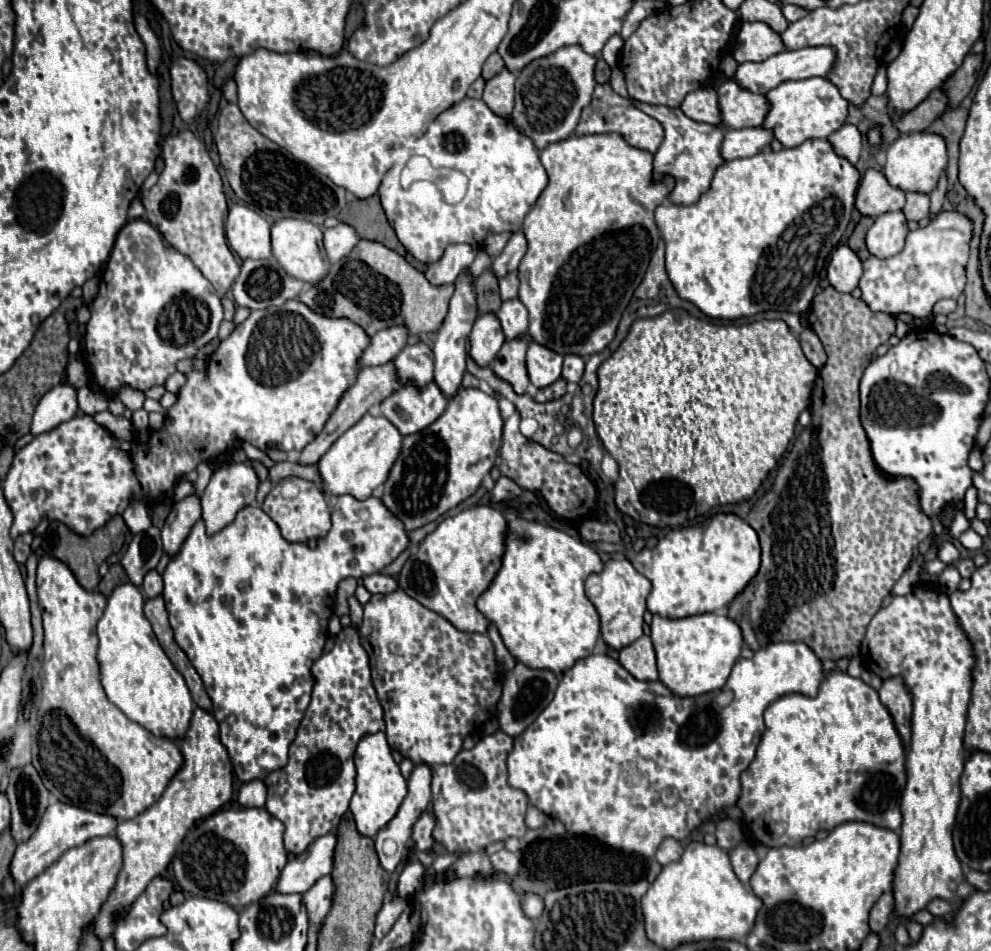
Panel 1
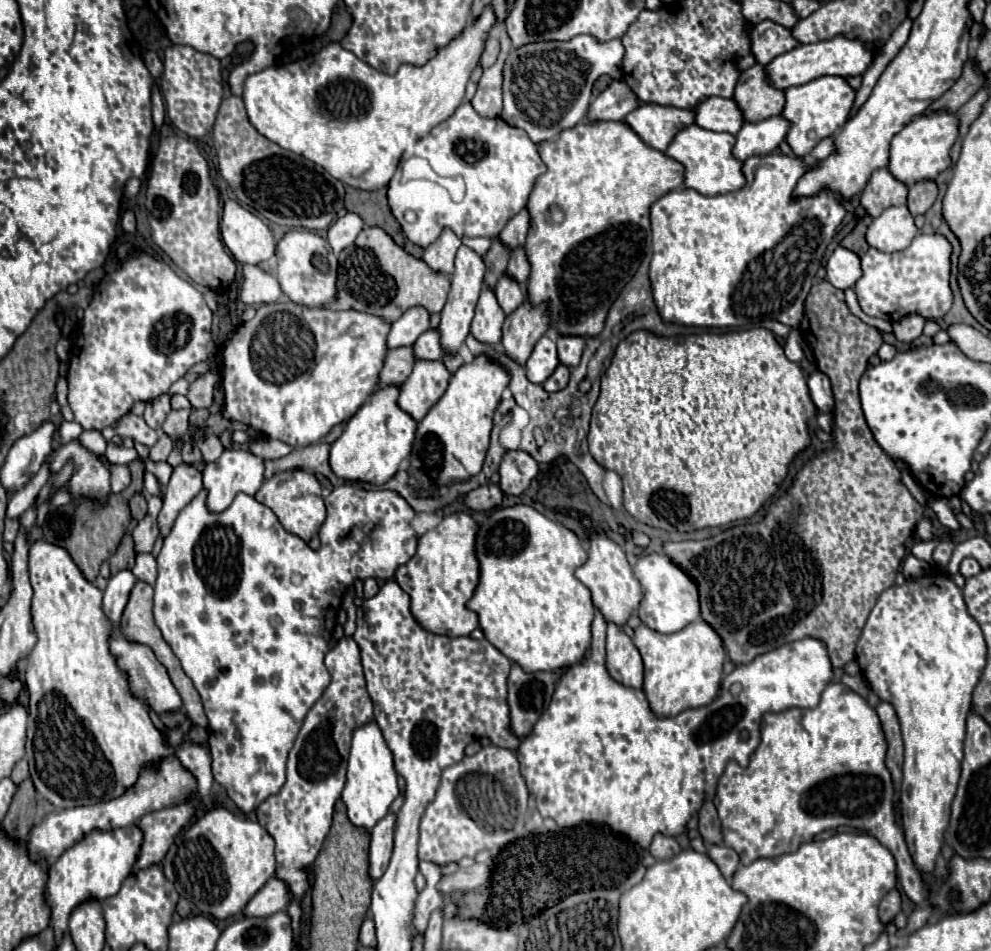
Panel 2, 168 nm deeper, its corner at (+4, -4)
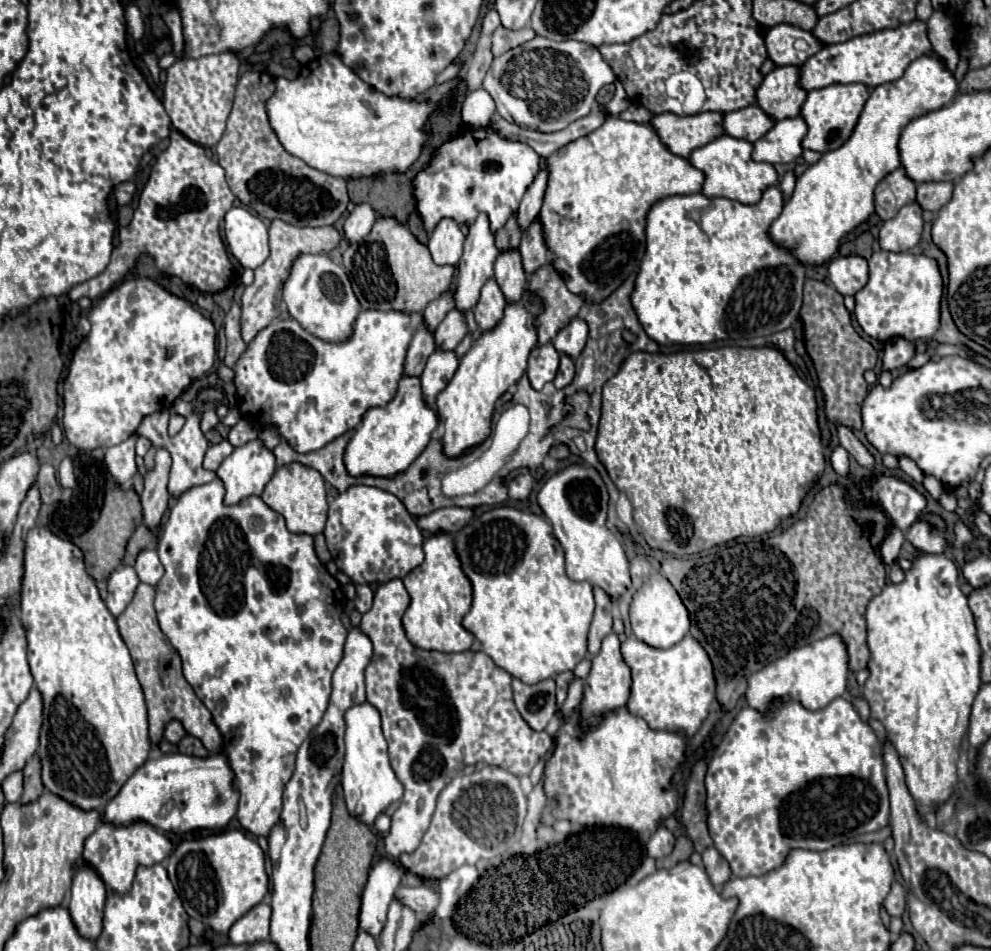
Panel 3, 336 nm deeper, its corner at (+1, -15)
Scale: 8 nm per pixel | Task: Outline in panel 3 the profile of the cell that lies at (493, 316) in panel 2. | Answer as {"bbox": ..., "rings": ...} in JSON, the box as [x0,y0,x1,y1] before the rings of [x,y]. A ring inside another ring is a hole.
{"bbox":[474,278,506,330],"rings":[[[490,278],[482,290],[480,290],[480,298],[474,306],[474,316],[476,316],[476,322],[482,330],[490,330],[494,328],[494,324],[498,324],[498,320],[502,318],[502,312],[504,312],[504,306],[506,306],[506,298],[500,290],[500,286],[496,284],[494,278]]]}

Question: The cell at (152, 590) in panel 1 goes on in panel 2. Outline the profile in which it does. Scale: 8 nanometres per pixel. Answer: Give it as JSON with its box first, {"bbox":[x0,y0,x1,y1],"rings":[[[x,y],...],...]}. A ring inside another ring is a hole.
{"bbox":[133,553,157,585],"rings":[[[141,553],[137,559],[135,559],[135,565],[133,565],[133,575],[139,579],[139,581],[145,581],[149,585],[155,583],[155,577],[157,577],[157,561],[153,555],[145,555]]]}

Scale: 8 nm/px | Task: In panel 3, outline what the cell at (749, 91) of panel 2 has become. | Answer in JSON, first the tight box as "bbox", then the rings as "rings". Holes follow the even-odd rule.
{"bbox":[756,66,808,120],"rings":[[[778,66],[766,74],[756,98],[758,106],[774,120],[800,114],[808,92],[800,86],[800,66]]]}

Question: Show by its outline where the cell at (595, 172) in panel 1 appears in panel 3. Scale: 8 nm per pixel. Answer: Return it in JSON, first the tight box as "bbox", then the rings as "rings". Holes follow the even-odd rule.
{"bbox":[542,116,704,302],"rings":[[[610,116],[600,128],[596,128],[594,132],[562,146],[554,156],[548,158],[550,164],[550,180],[548,180],[548,188],[546,188],[546,196],[544,196],[544,204],[542,204],[542,224],[546,224],[546,244],[550,244],[550,250],[556,254],[554,264],[558,264],[558,272],[566,272],[566,276],[570,276],[570,292],[582,292],[586,294],[588,302],[602,302],[610,292],[614,292],[630,274],[638,272],[638,264],[642,262],[644,250],[646,250],[646,236],[644,236],[644,224],[646,224],[646,212],[650,210],[650,206],[658,200],[662,200],[664,196],[674,196],[674,194],[696,194],[702,192],[702,184],[704,184],[704,172],[694,168],[686,158],[680,158],[676,154],[672,154],[660,140],[658,132],[654,130],[652,124],[638,124],[638,122],[626,122],[620,120],[616,116]]]}

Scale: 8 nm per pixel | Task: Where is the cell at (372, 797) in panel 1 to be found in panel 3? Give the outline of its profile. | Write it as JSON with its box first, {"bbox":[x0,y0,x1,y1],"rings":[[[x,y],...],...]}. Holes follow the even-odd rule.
{"bbox":[342,702,404,824],"rings":[[[370,702],[354,704],[346,710],[344,722],[346,722],[346,732],[344,732],[346,756],[342,766],[344,800],[352,816],[356,816],[366,824],[372,824],[374,818],[380,812],[384,812],[384,808],[388,808],[394,800],[402,798],[404,788],[390,766],[388,746],[380,726],[380,712]]]}

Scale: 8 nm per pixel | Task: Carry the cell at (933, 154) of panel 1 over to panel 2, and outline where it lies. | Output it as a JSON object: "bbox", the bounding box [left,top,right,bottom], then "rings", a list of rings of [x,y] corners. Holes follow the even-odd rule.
{"bbox":[889,113,957,185],"rings":[[[931,113],[917,115],[911,123],[907,123],[891,141],[889,151],[889,171],[891,175],[905,183],[913,185],[919,181],[933,181],[941,171],[951,165],[949,151],[957,141],[957,117],[951,113]]]}

